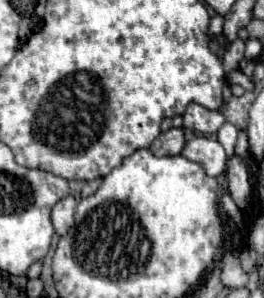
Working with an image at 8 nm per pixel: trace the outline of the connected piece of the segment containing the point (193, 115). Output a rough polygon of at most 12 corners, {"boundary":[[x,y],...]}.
{"boundary":[[188,104],[184,128],[216,134],[224,124],[218,110]]}

